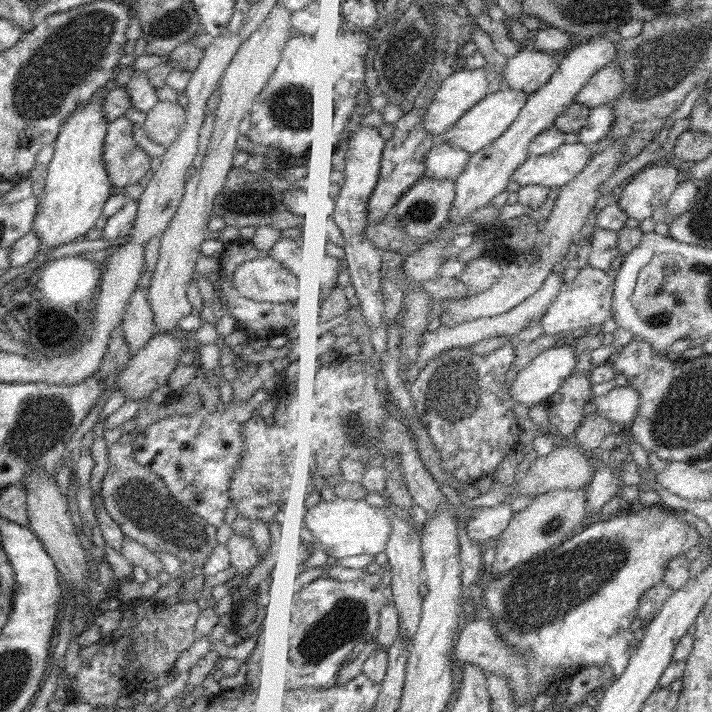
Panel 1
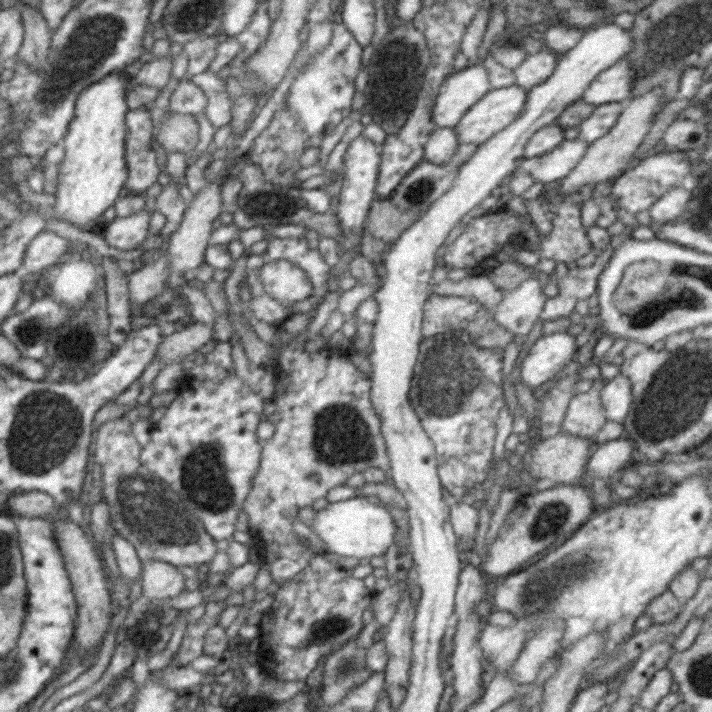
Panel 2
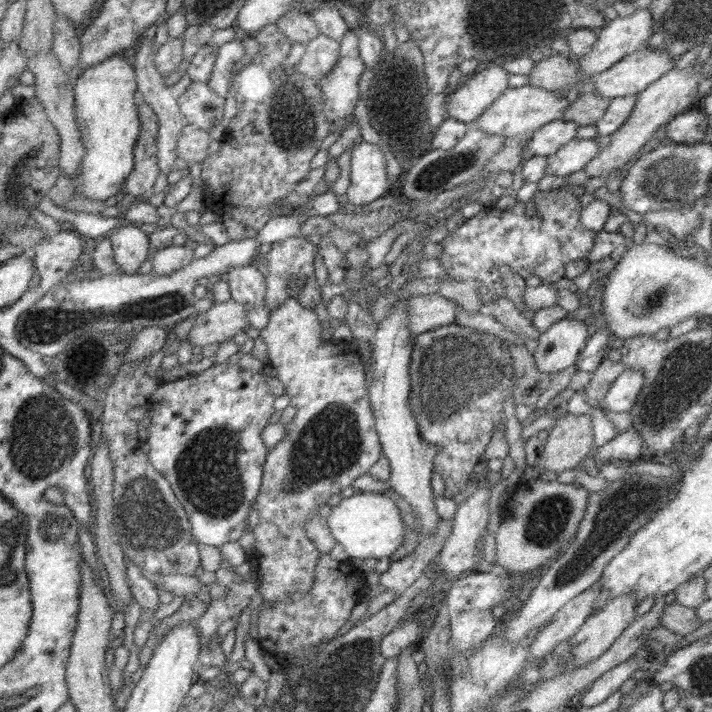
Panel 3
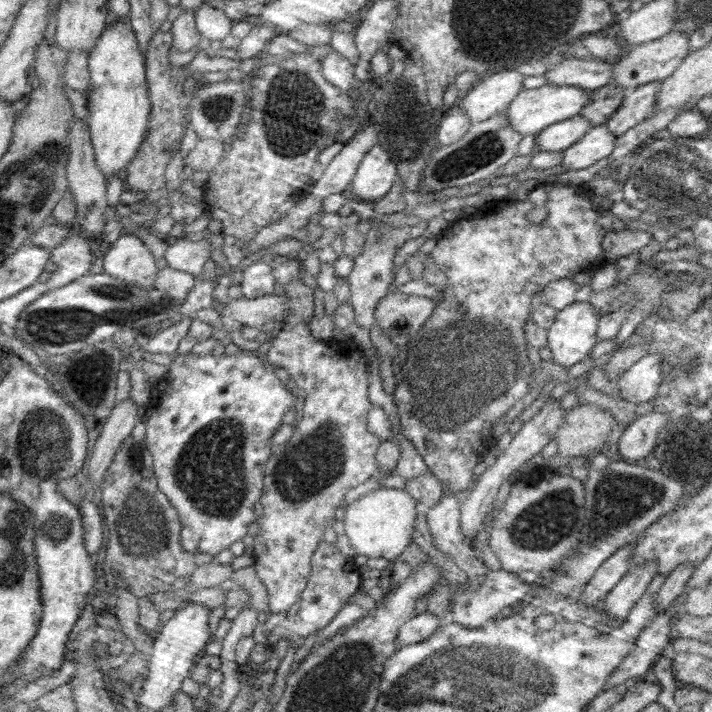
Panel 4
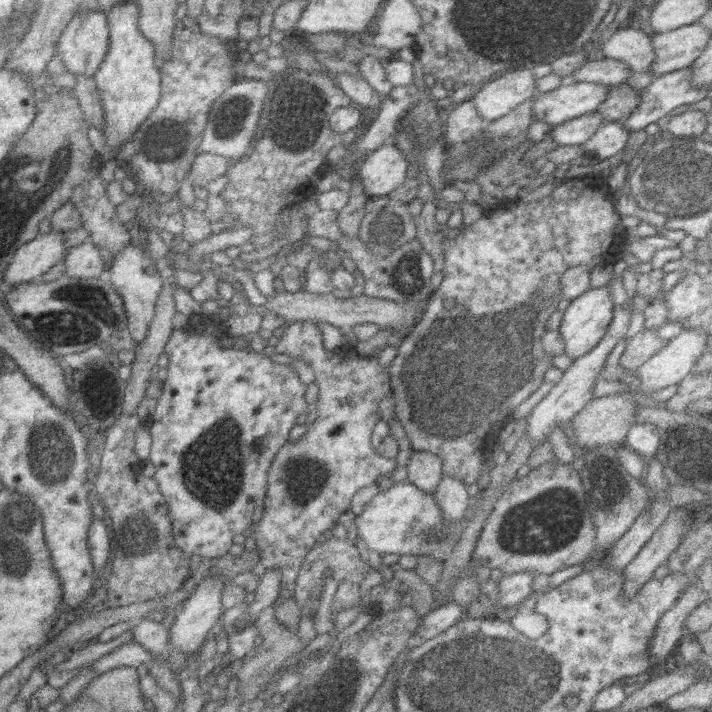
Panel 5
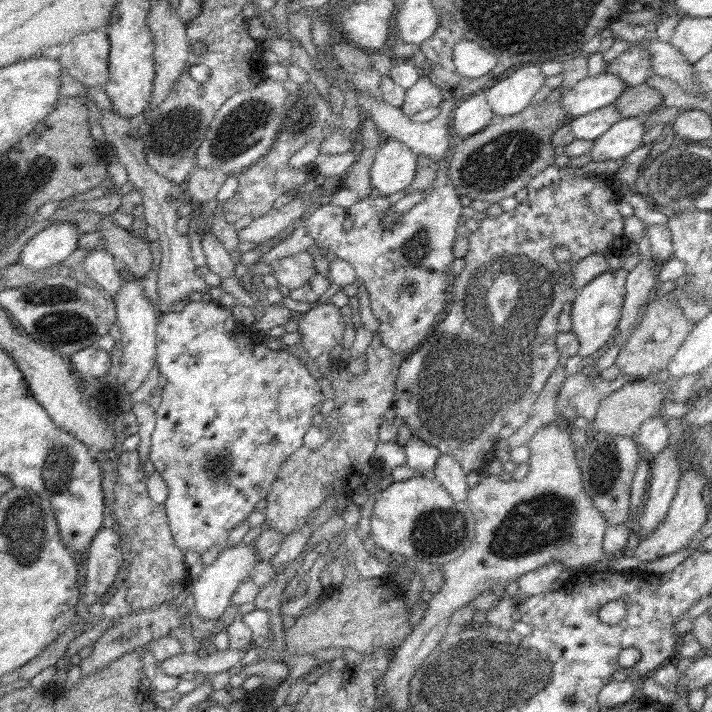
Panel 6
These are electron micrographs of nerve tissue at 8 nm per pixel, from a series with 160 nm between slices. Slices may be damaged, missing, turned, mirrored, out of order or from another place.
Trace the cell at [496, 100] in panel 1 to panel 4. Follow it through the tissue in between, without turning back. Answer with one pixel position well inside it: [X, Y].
[532, 110]

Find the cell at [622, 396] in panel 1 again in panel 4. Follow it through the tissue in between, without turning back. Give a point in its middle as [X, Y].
[640, 383]

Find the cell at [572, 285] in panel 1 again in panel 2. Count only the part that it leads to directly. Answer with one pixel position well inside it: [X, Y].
[580, 284]

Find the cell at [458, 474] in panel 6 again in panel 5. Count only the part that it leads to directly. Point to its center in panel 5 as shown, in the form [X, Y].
[451, 494]

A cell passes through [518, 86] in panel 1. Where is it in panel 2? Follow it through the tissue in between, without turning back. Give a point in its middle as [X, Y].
[537, 67]

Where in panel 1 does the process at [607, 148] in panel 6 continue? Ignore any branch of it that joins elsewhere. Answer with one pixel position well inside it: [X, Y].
[555, 169]

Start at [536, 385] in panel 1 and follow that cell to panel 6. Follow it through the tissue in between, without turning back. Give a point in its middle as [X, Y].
[596, 308]

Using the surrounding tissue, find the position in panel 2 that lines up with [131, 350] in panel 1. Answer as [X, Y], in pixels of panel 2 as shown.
[139, 351]

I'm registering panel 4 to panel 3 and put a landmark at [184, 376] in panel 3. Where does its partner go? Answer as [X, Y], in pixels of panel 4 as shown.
[184, 376]

